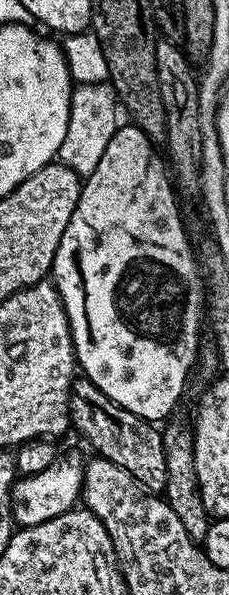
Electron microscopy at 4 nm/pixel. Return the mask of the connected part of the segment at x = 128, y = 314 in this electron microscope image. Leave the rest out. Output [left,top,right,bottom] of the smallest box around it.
[50,124,206,424]

